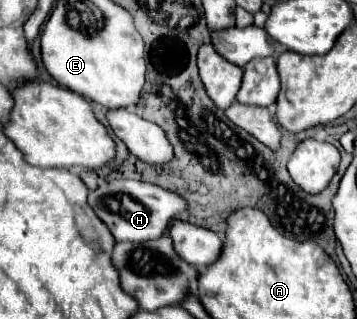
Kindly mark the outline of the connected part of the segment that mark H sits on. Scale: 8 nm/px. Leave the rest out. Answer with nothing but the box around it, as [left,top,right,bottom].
[89,181,189,241]

